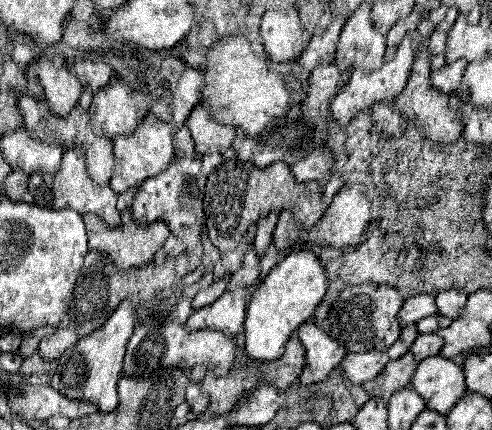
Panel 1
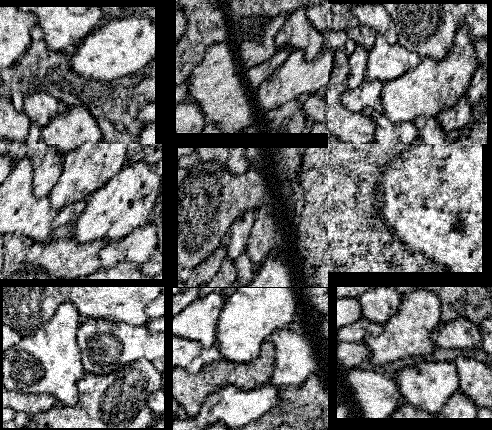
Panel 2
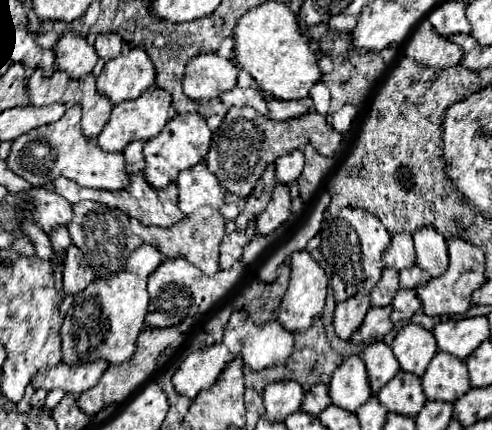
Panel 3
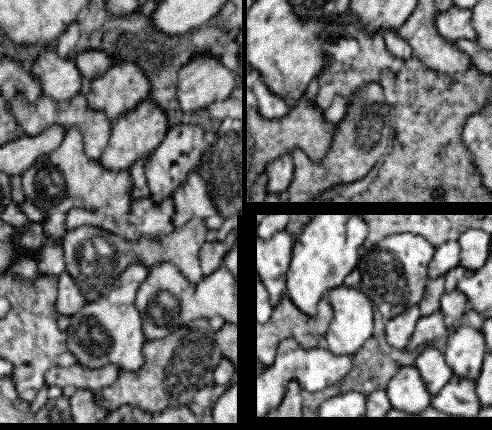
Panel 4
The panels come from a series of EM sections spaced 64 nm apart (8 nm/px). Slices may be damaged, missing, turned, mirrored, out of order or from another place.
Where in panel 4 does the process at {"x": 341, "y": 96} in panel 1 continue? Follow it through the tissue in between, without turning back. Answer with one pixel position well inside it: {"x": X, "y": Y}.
{"x": 388, "y": 7}

